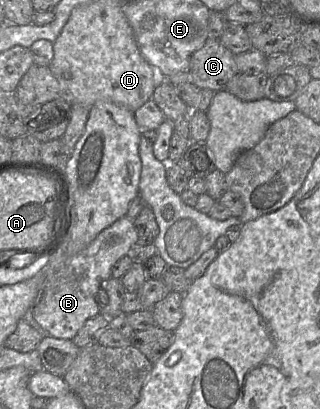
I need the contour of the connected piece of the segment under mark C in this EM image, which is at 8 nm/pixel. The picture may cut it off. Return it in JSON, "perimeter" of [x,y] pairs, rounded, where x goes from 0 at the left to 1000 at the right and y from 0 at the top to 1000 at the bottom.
{"perimeter":[[[647,95],[594,144],[603,205],[669,225],[703,220],[713,200],[747,178],[734,137],[681,95]]]}

